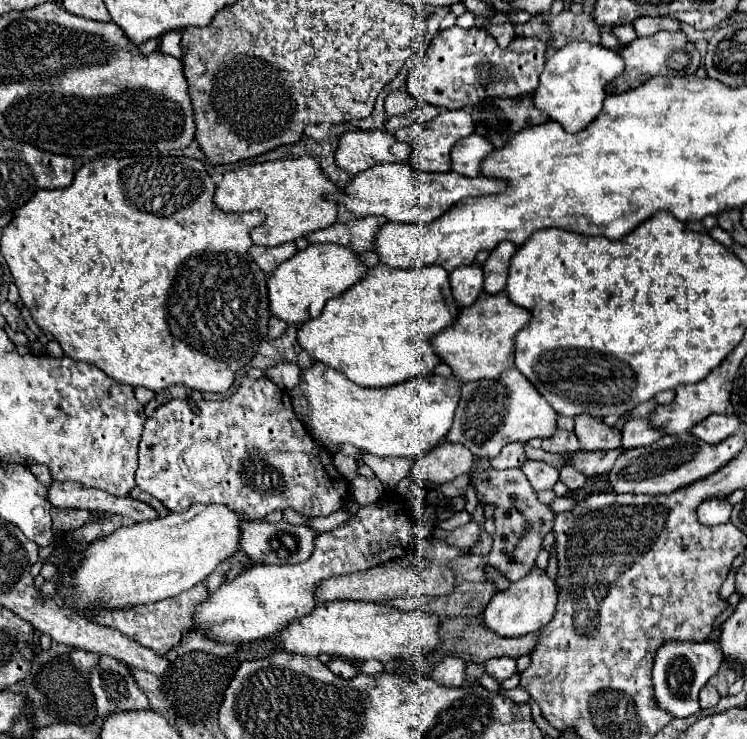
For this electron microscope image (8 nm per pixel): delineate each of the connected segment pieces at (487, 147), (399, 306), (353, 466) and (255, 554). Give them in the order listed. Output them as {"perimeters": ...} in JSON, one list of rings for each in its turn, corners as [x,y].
{"perimeters":[[[[471,134],[455,144],[451,150],[451,168],[463,176],[479,176],[483,158],[493,152],[491,144],[483,136]]],[[[379,264],[343,296],[331,298],[321,316],[307,320],[297,340],[315,360],[343,372],[355,384],[385,388],[433,372],[441,358],[431,348],[431,338],[449,328],[457,312],[459,304],[451,294],[445,268],[403,270]]],[[[339,454],[339,456],[333,458],[333,464],[347,480],[353,480],[357,476],[357,462],[353,458],[347,458],[347,456]]],[[[267,520],[241,524],[241,550],[255,560],[255,564],[299,564],[313,552],[315,532],[305,526],[293,526],[287,520],[271,524]]]]}

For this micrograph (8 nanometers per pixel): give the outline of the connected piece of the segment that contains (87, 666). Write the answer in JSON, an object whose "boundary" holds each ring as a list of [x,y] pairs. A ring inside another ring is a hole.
{"boundary":[[[83,650],[71,652],[71,662],[81,672],[89,672],[97,664],[97,660],[99,660],[99,654],[91,654],[91,652],[83,652]]]}

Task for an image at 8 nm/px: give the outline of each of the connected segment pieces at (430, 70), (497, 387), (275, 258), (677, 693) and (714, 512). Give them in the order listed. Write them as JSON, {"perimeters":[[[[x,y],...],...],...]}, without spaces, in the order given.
{"perimeters":[[[[451,26],[431,40],[425,56],[409,70],[407,88],[415,98],[445,110],[469,108],[485,98],[519,98],[535,92],[545,68],[545,50],[547,46],[537,38],[517,36],[507,48],[501,48],[485,30]]],[[[509,370],[499,380],[477,380],[461,386],[455,420],[445,440],[465,444],[475,456],[495,458],[505,444],[551,436],[557,428],[555,420],[555,410],[539,396],[535,386],[517,370]]],[[[287,242],[287,244],[281,244],[281,246],[273,246],[273,248],[265,248],[265,246],[253,246],[251,248],[253,260],[261,266],[261,270],[265,274],[271,274],[277,268],[277,264],[289,260],[295,252],[297,252],[295,242]]],[[[717,640],[709,642],[667,642],[655,658],[653,666],[653,688],[655,688],[655,706],[669,712],[673,718],[689,718],[699,712],[697,694],[707,684],[711,676],[723,664],[723,654]]],[[[721,498],[705,500],[705,502],[697,508],[697,520],[699,520],[703,526],[725,524],[725,522],[729,522],[729,514],[731,514],[731,506],[727,504],[727,500],[721,500]]]]}

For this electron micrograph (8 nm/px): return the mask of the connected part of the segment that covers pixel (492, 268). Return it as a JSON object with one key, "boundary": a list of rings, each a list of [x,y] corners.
{"boundary":[[[501,242],[487,258],[483,264],[483,274],[485,274],[485,292],[497,294],[505,290],[507,286],[507,274],[509,274],[509,262],[513,254],[517,252],[517,246],[511,242]]]}

